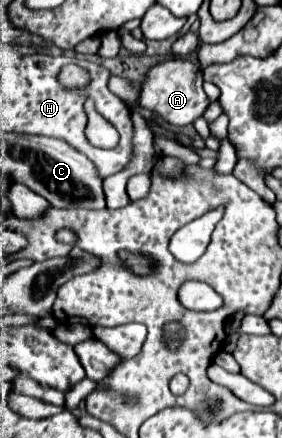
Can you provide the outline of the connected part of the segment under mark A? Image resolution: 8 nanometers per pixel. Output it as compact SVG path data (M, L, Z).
M172 58L172 60L164 60L160 64L154 64L148 72L146 72L146 80L140 88L140 106L160 114L166 122L174 124L174 126L186 126L192 124L196 118L200 118L206 110L206 106L210 104L208 96L202 90L202 72L196 66L196 62L186 60L186 58Z

